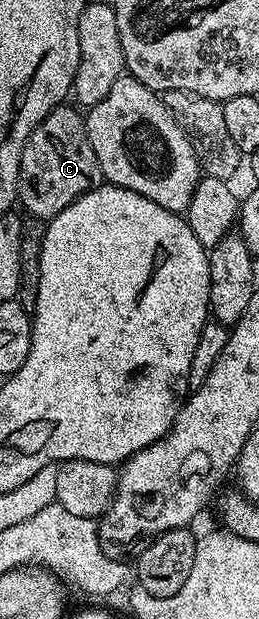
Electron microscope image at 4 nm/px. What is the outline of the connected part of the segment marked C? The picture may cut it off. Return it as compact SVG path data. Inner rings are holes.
M66 107L54 108L34 127L20 154L16 200L39 222L49 222L53 216L60 214L60 210L76 202L76 198L91 188L97 188L104 180L92 142L88 142L83 113L77 107Z

